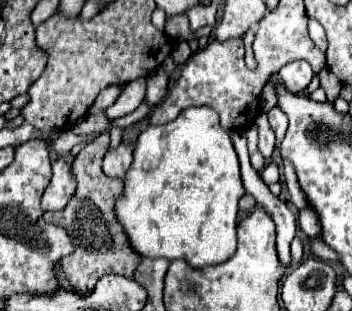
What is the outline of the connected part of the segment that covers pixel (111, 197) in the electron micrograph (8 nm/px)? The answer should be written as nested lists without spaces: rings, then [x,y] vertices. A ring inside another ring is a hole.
[[[104,132],[92,142],[88,142],[72,162],[72,172],[78,182],[76,194],[68,202],[68,206],[60,212],[44,212],[44,220],[64,226],[74,236],[74,254],[62,258],[60,266],[64,270],[66,280],[74,286],[76,292],[88,294],[94,290],[96,282],[106,274],[118,276],[134,276],[136,266],[140,264],[140,256],[128,246],[126,234],[114,216],[114,200],[122,196],[124,182],[120,178],[110,178],[102,172],[102,158],[110,148],[110,136]]]

